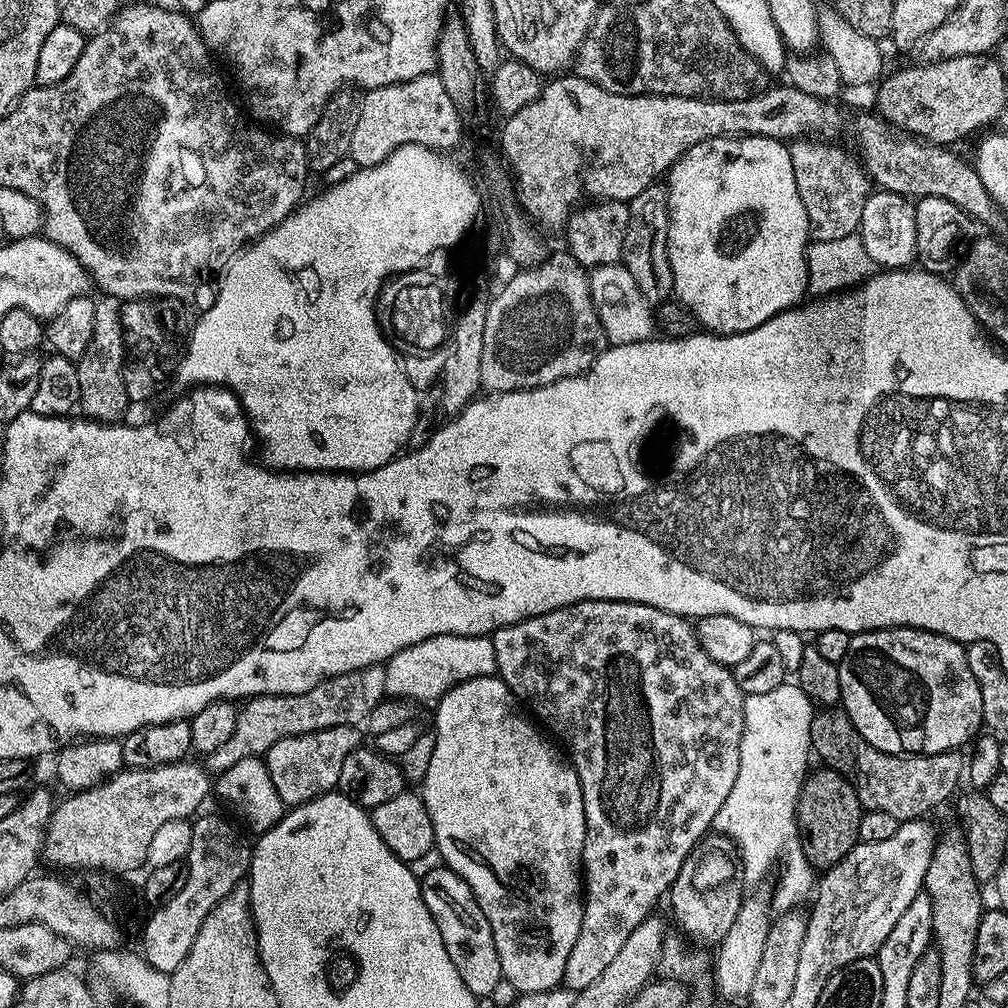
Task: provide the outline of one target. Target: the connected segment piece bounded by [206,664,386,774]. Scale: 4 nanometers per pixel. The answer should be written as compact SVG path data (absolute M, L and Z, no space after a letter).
M375 664L341 676L329 676L321 684L302 694L270 694L254 696L243 701L238 711L238 726L228 741L218 750L207 753L206 764L213 773L221 774L236 762L263 757L282 738L310 734L334 726L360 726L386 696L386 670Z

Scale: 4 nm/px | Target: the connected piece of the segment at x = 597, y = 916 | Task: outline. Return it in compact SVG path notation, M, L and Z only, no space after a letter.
M580 600L565 608L550 610L546 614L538 614L534 618L526 618L517 624L500 628L491 633L490 639L494 646L496 671L500 679L506 682L506 686L515 694L521 705L527 706L530 712L532 707L531 715L563 745L580 779L588 831L584 839L582 861L582 884L586 891L582 896L582 930L578 934L578 942L574 942L574 950L570 954L570 962L566 964L564 975L567 987L579 993L606 971L606 966L610 966L611 960L618 955L618 950L622 950L626 938L630 938L630 934L638 930L638 926L646 917L653 915L655 908L652 907L663 896L665 899L672 883L678 878L678 870L682 870L682 862L686 862L688 855L709 835L714 814L718 814L722 802L726 802L730 790L734 787L734 778L738 778L745 694L738 686L732 668L710 658L710 654L700 645L695 627L685 617L675 616L666 610L658 610L645 604L625 600Z

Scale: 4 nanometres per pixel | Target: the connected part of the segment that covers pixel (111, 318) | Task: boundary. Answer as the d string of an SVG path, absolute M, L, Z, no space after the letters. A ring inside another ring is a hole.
M101 295L96 300L94 310L94 338L90 340L86 354L76 364L80 391L78 408L85 417L101 422L116 422L130 408L124 385L124 336L126 329L122 319L122 301L117 296Z

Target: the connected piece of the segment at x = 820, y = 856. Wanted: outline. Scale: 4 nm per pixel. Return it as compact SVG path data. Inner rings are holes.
M827 766L809 771L800 787L796 803L796 829L800 832L800 845L813 869L827 870L842 862L846 854L858 843L858 822L862 809L858 794L841 772Z

